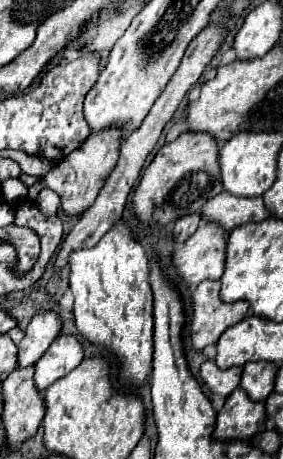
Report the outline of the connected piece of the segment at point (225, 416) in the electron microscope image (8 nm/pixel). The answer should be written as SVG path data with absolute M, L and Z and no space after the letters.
M236 388L218 412L214 438L222 442L252 438L266 428L266 420L266 404L250 400L242 388Z

